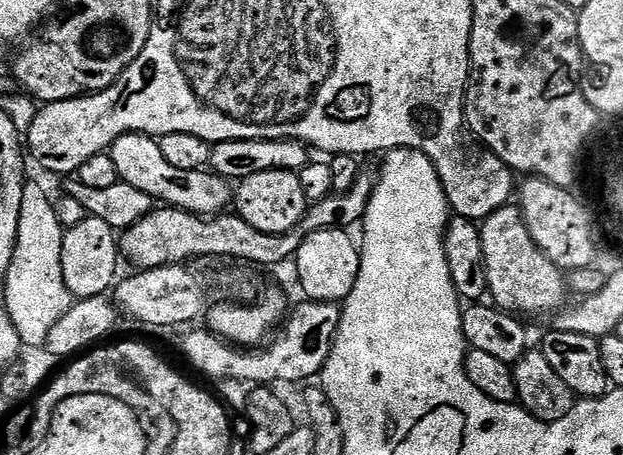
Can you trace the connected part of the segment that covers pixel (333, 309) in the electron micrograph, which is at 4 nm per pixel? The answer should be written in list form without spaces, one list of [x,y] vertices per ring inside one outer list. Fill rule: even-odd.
[[[303,301],[300,307],[290,308],[270,342],[250,349],[229,343],[210,329],[191,331],[183,339],[183,355],[201,374],[211,379],[236,379],[246,385],[299,383],[314,375],[316,378],[322,372],[339,328],[339,312],[340,308],[333,303]]]

